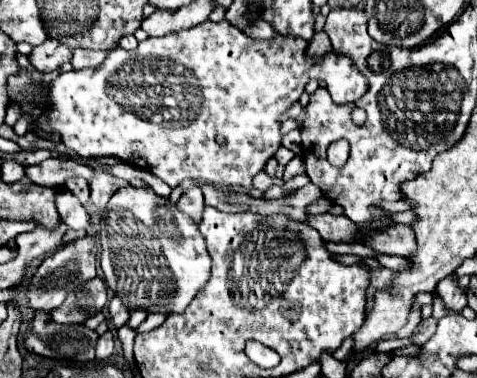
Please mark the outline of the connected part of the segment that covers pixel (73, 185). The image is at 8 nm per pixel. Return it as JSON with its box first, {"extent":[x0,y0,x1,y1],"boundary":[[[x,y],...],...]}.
{"extent":[66,177,90,201],"boundary":[[[72,177],[66,181],[66,189],[70,193],[74,193],[80,201],[86,201],[88,195],[90,195],[90,187],[88,187],[88,181],[86,179],[80,179],[80,177]]]}

